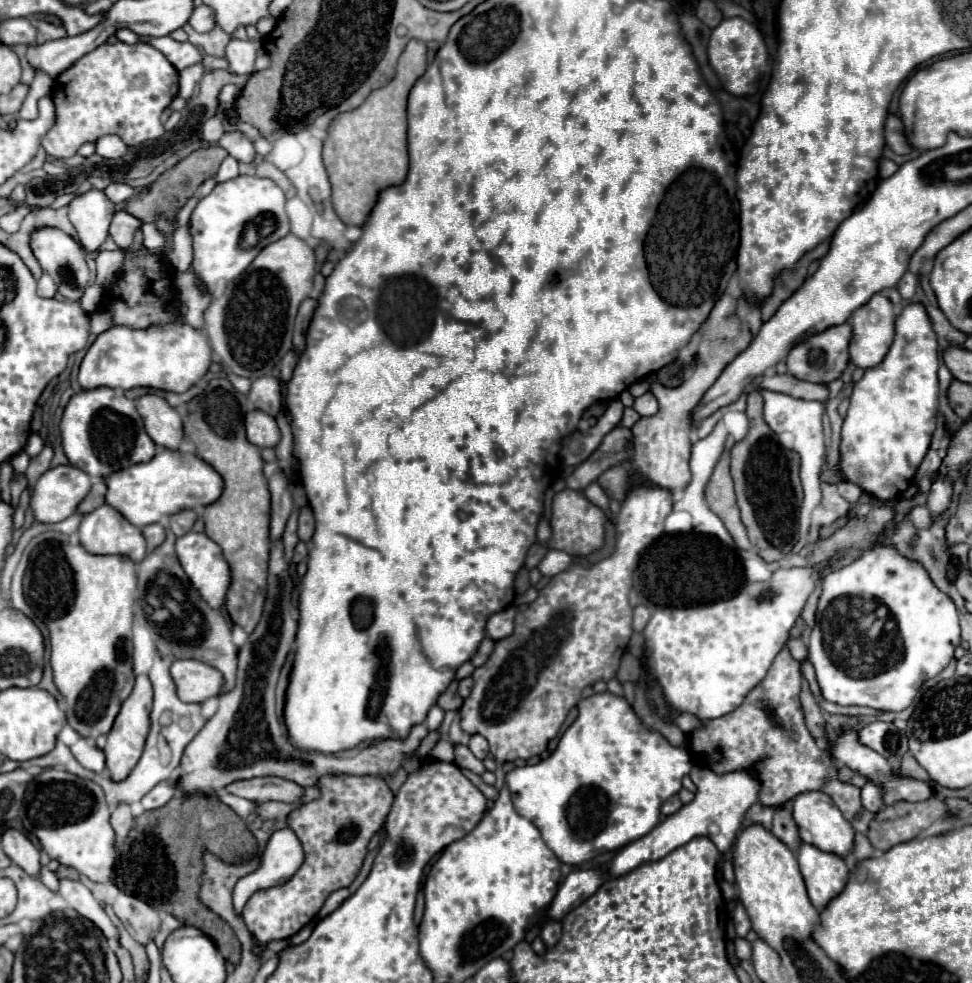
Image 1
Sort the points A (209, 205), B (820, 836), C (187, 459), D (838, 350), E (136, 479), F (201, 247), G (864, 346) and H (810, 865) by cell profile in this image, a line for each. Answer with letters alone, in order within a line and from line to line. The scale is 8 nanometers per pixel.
A F
B
C E
D
G
H

